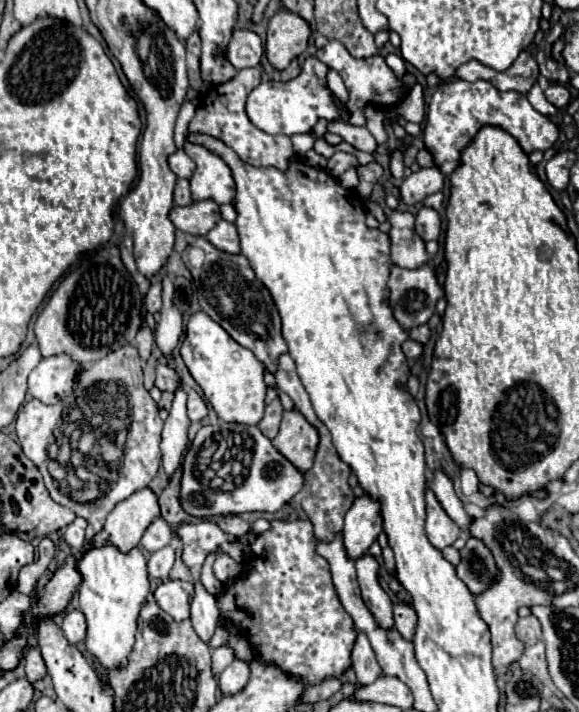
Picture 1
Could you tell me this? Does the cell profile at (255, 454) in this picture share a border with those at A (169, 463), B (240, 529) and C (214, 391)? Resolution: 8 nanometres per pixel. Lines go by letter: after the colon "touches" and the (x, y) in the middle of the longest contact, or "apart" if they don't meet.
A: touches (184, 455)
B: touches (226, 514)
C: touches (241, 423)

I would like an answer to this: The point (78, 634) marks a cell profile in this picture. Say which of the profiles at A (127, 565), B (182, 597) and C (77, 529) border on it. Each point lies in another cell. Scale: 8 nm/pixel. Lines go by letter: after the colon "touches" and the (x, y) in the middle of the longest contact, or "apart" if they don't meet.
A: touches (86, 623)
B: apart
C: apart

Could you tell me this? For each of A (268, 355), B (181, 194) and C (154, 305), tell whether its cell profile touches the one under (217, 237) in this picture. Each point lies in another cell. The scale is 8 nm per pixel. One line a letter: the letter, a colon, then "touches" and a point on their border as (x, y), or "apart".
A: touches (219, 249)
B: apart
C: apart

